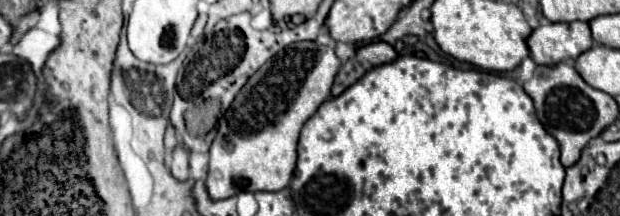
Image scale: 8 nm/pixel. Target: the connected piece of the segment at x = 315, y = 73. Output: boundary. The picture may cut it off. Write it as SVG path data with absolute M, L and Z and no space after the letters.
M293 43L271 57L237 93L231 107L219 121L217 137L209 149L207 191L213 199L227 199L241 191L281 191L289 185L297 163L297 141L301 127L315 115L319 105L329 97L333 79L339 69L339 59L331 47L317 43Z

